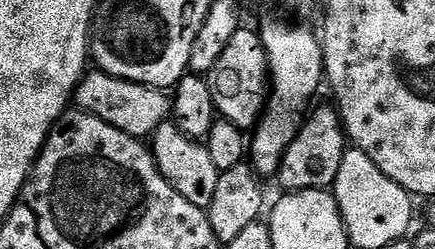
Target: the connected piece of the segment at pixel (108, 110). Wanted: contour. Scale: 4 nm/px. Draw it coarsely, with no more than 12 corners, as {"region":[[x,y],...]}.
{"region":[[89,71],[74,104],[137,138],[170,116],[161,89]]}

